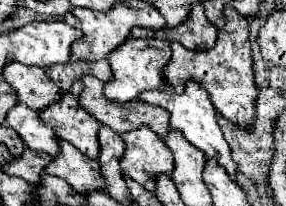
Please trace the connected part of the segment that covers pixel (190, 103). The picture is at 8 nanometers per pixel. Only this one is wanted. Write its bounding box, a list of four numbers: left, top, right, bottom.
[140,82,236,180]

